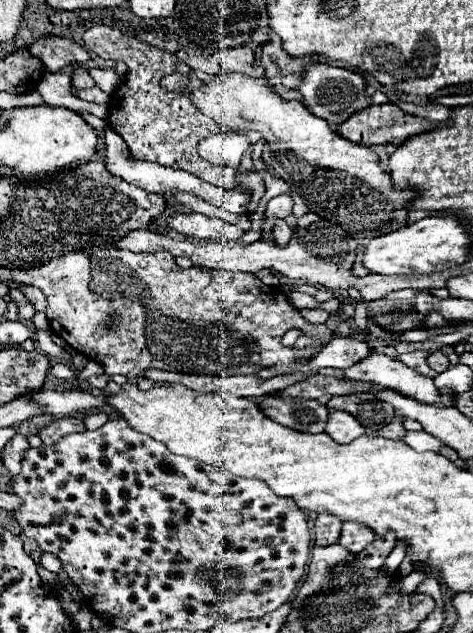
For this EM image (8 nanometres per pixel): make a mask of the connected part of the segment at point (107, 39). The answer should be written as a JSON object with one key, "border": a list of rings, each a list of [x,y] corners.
{"border":[[[105,24],[89,28],[83,34],[83,42],[97,56],[105,60],[115,60],[115,62],[121,60],[127,64],[125,78],[121,80],[119,88],[111,94],[107,124],[125,140],[130,153],[136,159],[159,162],[161,166],[191,172],[199,176],[201,180],[211,182],[215,186],[233,188],[237,172],[227,166],[209,164],[197,152],[199,140],[213,136],[213,134],[221,134],[217,123],[203,116],[197,108],[193,108],[189,94],[169,92],[161,86],[161,78],[169,74],[193,76],[187,64],[179,62],[177,56],[173,56],[171,52],[153,48],[145,42],[139,42],[137,38],[129,38],[119,28],[111,28]]]}

